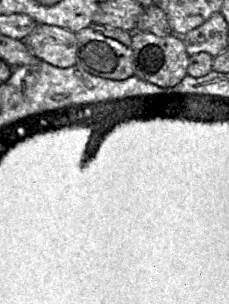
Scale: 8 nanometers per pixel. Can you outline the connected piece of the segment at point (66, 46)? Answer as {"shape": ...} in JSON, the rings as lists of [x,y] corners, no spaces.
{"shape":[[[38,24],[22,41],[38,59],[61,68],[76,65],[77,37],[66,28]]]}

